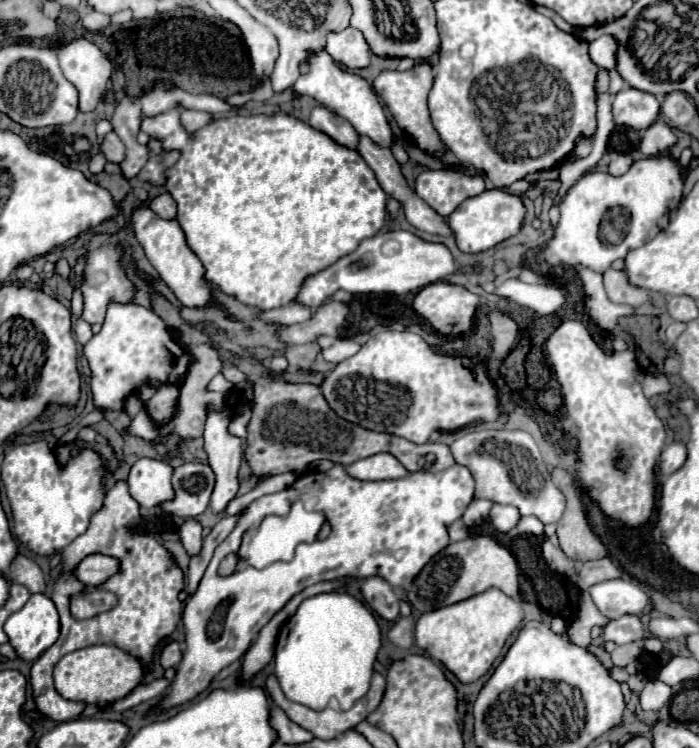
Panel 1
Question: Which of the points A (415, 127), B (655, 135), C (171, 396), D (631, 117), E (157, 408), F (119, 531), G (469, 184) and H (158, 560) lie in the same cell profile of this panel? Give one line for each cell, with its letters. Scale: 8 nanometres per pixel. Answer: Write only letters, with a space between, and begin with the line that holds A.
A
B
C E
D
F H
G

